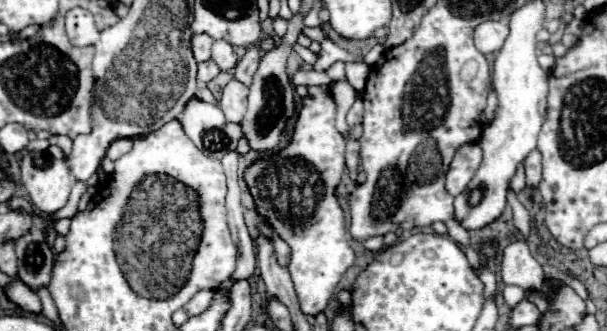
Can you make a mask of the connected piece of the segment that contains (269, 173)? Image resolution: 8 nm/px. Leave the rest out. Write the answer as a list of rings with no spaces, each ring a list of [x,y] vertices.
[[[308,86],[308,96],[300,100],[290,144],[254,160],[244,170],[256,212],[292,250],[288,272],[306,314],[320,314],[328,306],[344,272],[354,264],[354,250],[346,236],[344,210],[336,192],[344,174],[346,140],[336,130],[334,116],[332,94],[320,86]]]

